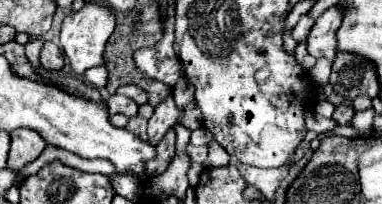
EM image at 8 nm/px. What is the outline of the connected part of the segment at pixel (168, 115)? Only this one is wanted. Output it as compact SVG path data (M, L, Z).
M168 95L156 109L154 115L148 121L148 141L152 141L152 145L156 145L170 127L174 127L180 119L182 111L174 105L172 95Z

